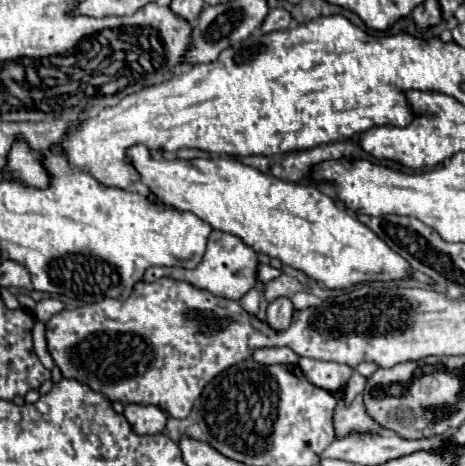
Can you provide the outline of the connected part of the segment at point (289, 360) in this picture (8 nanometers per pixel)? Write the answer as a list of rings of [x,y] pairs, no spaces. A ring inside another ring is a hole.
[[[259,348],[253,352],[253,360],[259,364],[297,364],[299,356],[291,348]]]

